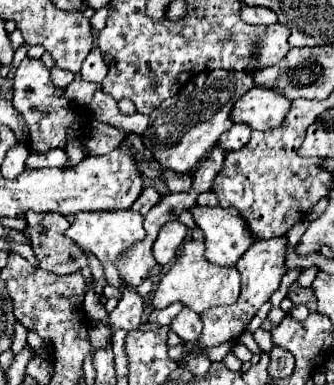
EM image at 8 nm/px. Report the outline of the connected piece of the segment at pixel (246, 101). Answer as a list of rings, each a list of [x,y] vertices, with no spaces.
[[[253,87],[233,105],[233,121],[247,123],[257,131],[269,131],[283,123],[291,101],[271,89],[271,87]]]

